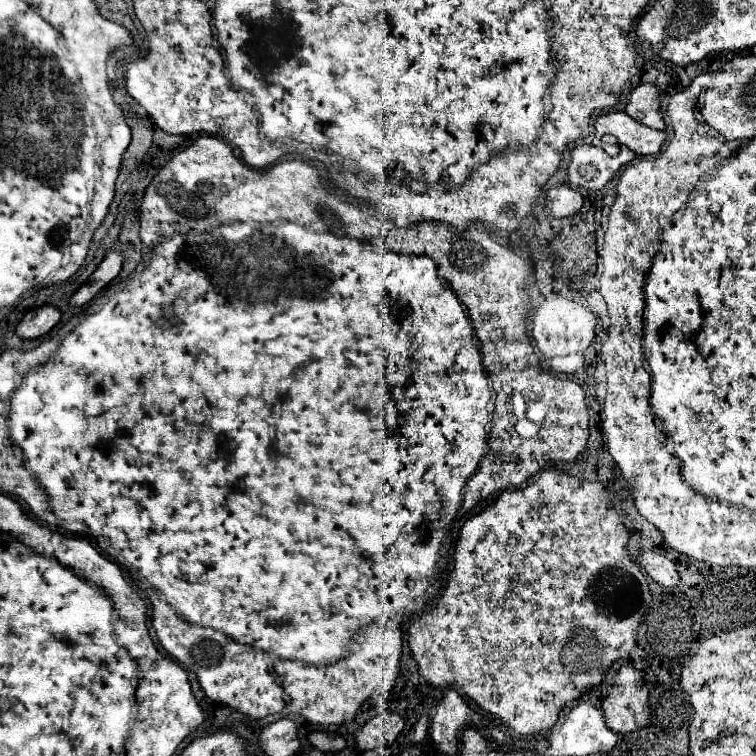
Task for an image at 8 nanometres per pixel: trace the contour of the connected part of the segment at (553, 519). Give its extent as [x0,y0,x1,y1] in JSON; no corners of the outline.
[408,466,652,735]

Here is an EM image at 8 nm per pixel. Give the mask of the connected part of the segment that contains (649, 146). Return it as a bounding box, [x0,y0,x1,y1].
[594,111,666,157]

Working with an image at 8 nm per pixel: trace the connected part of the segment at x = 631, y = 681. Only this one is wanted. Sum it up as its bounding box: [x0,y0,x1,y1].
[602,663,648,733]

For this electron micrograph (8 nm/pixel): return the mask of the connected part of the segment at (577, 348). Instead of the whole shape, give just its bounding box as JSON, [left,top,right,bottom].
[532,295,596,357]

